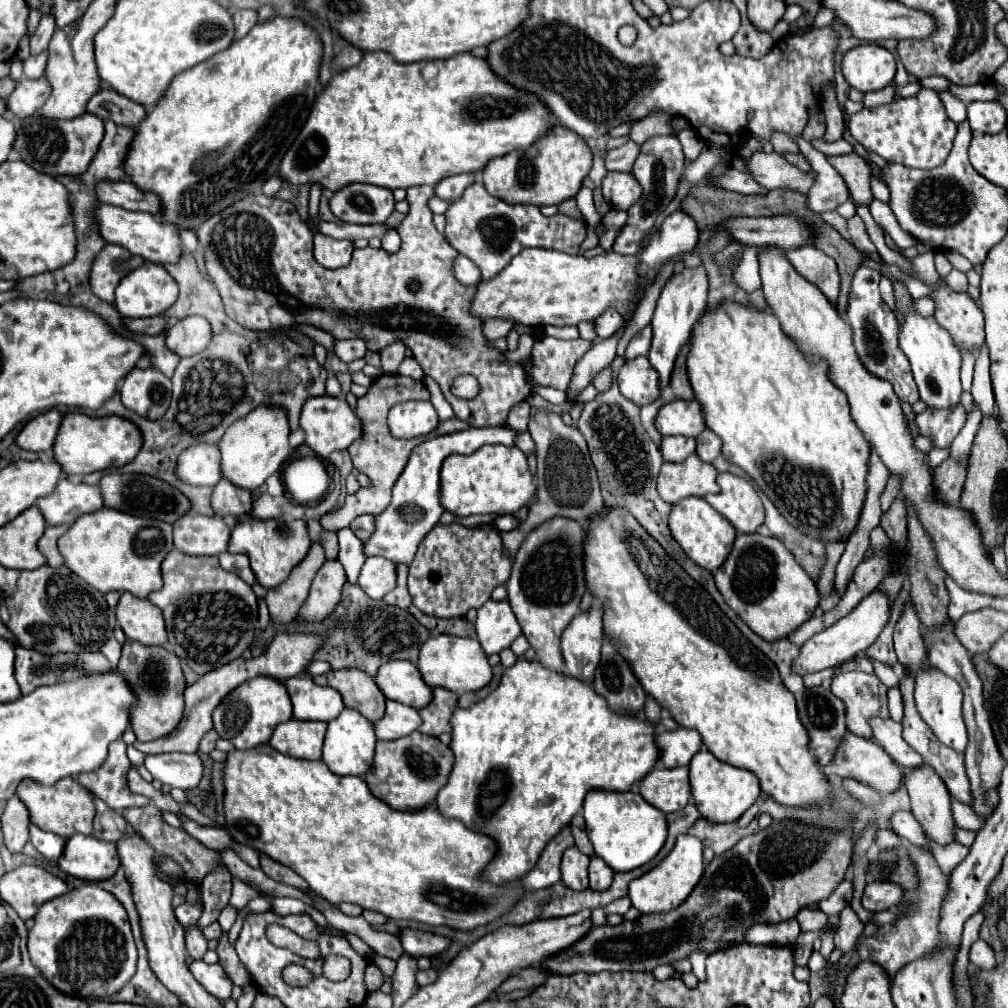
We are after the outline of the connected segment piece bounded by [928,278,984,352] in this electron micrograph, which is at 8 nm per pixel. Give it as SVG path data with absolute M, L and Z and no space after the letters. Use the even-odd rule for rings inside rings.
M940 278L930 288L932 288L932 292L930 292L928 298L932 298L934 304L936 304L934 318L944 330L948 330L948 334L954 340L954 346L960 352L962 350L968 350L968 352L980 350L984 346L984 316L982 316L982 310L978 308L978 304L970 298L970 294L968 292L954 292L952 288L946 286L944 278Z

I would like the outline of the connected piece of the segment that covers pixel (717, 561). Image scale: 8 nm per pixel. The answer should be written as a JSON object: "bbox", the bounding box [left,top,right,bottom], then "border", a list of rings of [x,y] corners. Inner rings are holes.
{"bbox":[668,496,736,572],"border":[[[690,496],[690,498],[680,500],[676,506],[672,506],[670,522],[668,524],[670,524],[672,536],[684,548],[684,552],[698,566],[702,566],[702,568],[706,568],[710,572],[718,570],[724,564],[724,560],[728,558],[728,554],[732,552],[732,544],[734,544],[734,538],[736,538],[736,530],[704,498],[692,498]]]}

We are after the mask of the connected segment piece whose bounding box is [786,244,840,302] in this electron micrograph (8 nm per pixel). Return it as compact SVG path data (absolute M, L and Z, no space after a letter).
M810 244L806 248L788 250L786 256L806 280L818 286L828 296L830 302L836 302L840 290L840 278L838 278L836 262L830 256L826 256L822 250Z

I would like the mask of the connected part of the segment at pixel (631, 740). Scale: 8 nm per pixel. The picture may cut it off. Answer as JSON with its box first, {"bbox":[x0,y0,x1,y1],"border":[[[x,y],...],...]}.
{"bbox":[436,658,658,886],"border":[[[520,658],[514,666],[506,668],[498,688],[492,694],[488,694],[484,700],[480,700],[478,704],[474,704],[474,706],[470,706],[466,710],[458,708],[454,712],[454,716],[452,716],[452,728],[454,730],[452,730],[452,744],[450,744],[450,748],[454,752],[454,768],[452,768],[448,784],[436,796],[436,810],[440,810],[440,814],[444,818],[456,818],[456,820],[464,822],[466,828],[476,830],[480,834],[486,834],[486,836],[490,836],[496,842],[496,856],[494,856],[494,860],[482,872],[482,876],[488,882],[496,884],[496,886],[520,880],[526,872],[530,872],[536,866],[538,856],[544,850],[544,846],[552,840],[552,836],[556,836],[582,810],[582,802],[584,802],[584,798],[586,798],[586,794],[590,790],[612,790],[612,792],[630,790],[630,786],[634,782],[642,780],[654,768],[654,764],[658,762],[656,760],[658,758],[658,748],[654,744],[654,726],[650,722],[638,720],[634,716],[622,716],[622,714],[618,716],[618,714],[614,714],[608,708],[608,704],[604,702],[604,698],[594,692],[592,684],[576,680],[572,676],[552,674],[540,662],[536,662],[536,660],[530,662],[526,658]]]}

